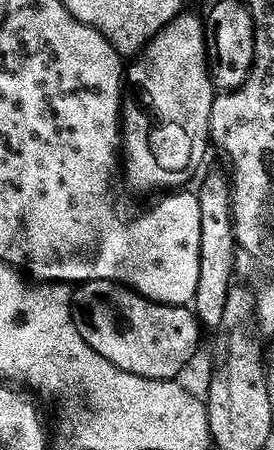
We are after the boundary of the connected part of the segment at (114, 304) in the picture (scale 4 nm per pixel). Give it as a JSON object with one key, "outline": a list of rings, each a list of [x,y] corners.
{"outline":[[[92,279],[79,284],[72,291],[70,309],[79,336],[103,359],[136,376],[173,380],[179,376],[177,374],[191,361],[198,349],[200,322],[191,308],[156,303],[111,280]]]}

